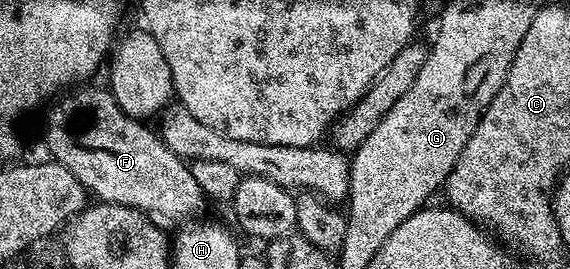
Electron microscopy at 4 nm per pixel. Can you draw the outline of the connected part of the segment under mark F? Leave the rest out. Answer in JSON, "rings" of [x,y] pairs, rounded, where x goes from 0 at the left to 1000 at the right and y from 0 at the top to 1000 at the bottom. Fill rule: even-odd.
{"rings":[[[165,316],[139,320],[93,387],[81,442],[86,587],[112,613],[167,743],[251,784],[291,851],[346,818],[365,743],[344,688],[328,595],[302,569],[251,446],[225,435],[184,320],[158,320]]]}

